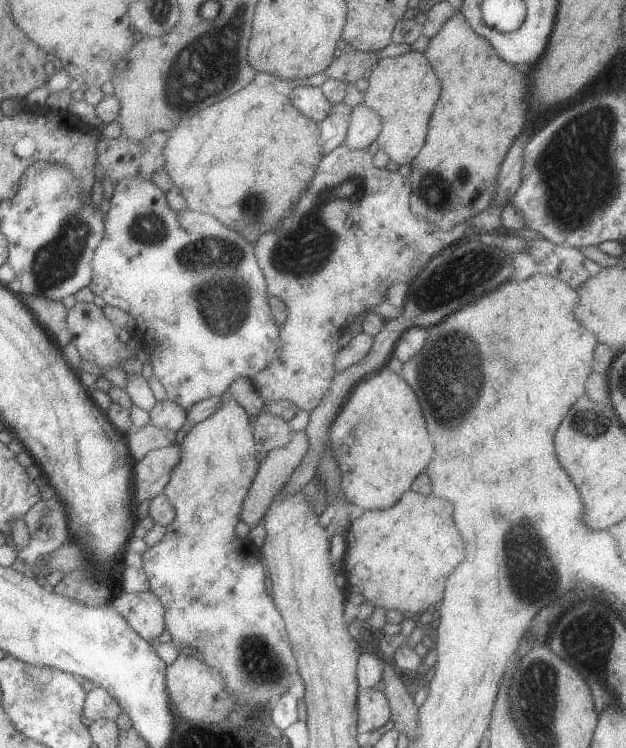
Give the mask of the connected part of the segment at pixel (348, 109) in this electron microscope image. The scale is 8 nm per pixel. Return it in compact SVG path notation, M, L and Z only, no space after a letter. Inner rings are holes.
M346 101L335 103L333 108L334 110L329 114L329 117L321 124L323 128L321 143L325 156L347 142L355 111Z

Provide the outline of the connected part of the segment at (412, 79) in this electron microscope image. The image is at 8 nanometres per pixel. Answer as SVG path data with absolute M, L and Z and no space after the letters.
M410 51L397 57L386 57L380 61L369 78L368 106L374 107L384 120L384 130L378 140L380 148L400 165L410 165L424 146L428 122L434 106L440 98L440 80L422 51Z

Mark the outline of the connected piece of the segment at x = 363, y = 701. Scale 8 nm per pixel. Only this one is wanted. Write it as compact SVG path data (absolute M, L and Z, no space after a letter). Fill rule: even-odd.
M375 687L363 689L359 697L359 709L361 714L360 731L372 732L386 726L393 718L393 702L385 693Z

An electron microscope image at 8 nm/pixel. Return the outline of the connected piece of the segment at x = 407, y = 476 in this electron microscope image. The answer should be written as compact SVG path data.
M391 366L362 379L345 400L343 409L331 431L333 454L339 460L343 473L345 498L367 511L392 508L410 491L413 482L434 458L434 444L426 430L426 420L414 390Z

